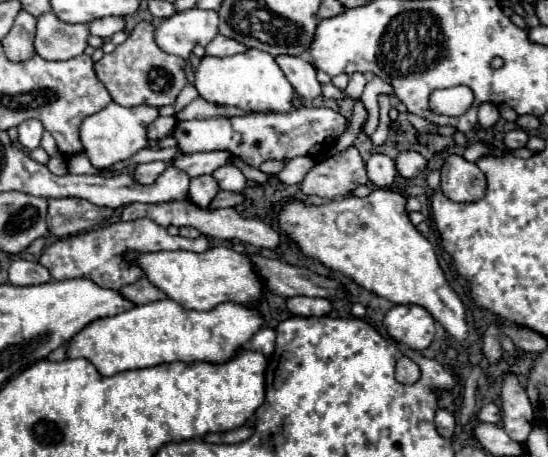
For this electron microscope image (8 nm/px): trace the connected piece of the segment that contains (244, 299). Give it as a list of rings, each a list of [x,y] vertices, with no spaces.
[[[226,246],[208,248],[202,254],[196,252],[154,252],[154,254],[128,254],[128,260],[136,262],[146,278],[166,292],[168,298],[190,310],[212,310],[222,302],[236,302],[242,306],[260,304],[264,298],[262,280],[254,272],[250,256]]]

